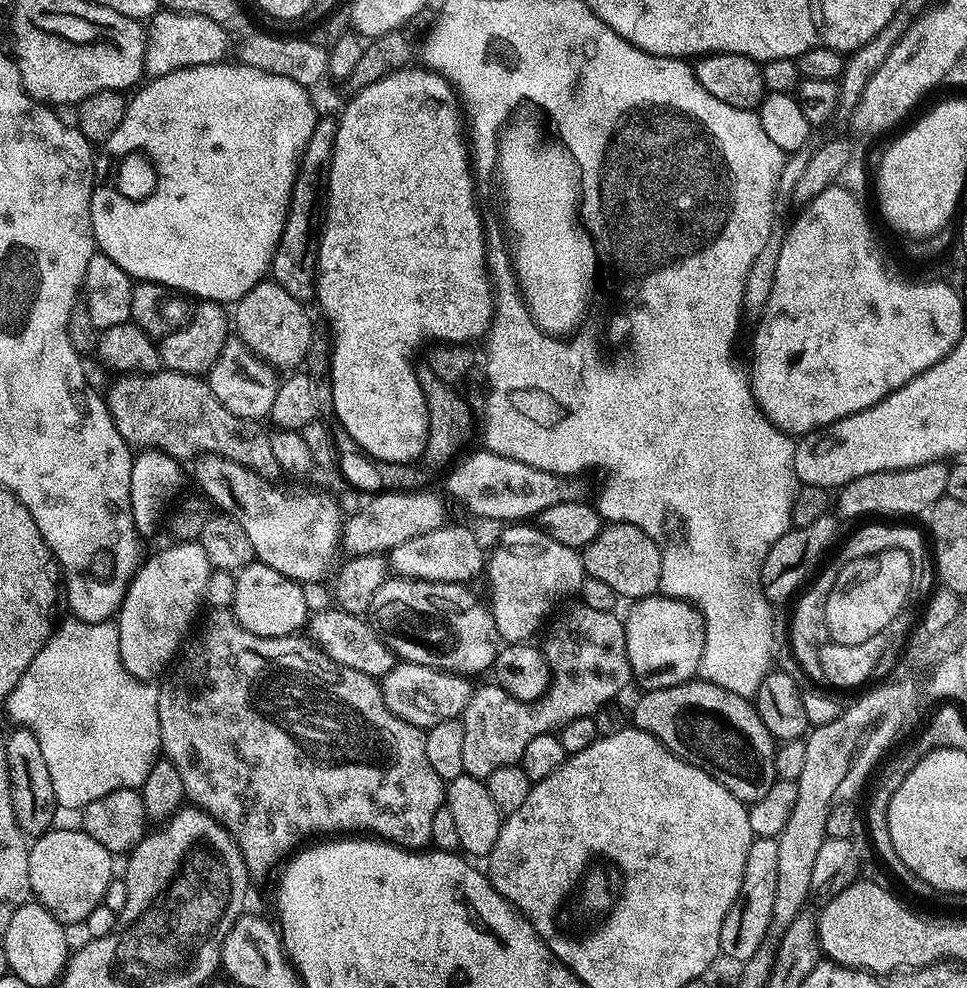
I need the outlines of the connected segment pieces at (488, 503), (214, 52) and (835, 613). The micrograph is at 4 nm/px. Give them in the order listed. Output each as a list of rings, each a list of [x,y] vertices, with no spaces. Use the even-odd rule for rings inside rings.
[[[479,451],[466,457],[448,476],[449,494],[472,516],[481,516],[484,520],[528,522],[550,506],[562,503],[569,495],[564,485],[567,483],[561,477],[502,454]]]
[[[167,10],[157,12],[151,17],[146,28],[147,75],[149,77],[161,76],[190,66],[221,63],[227,57],[224,55],[228,52],[228,30],[225,25],[214,22],[210,18],[202,18],[198,14],[178,14]]]
[[[882,550],[873,556],[858,558],[847,561],[844,569],[836,572],[836,581],[830,590],[830,596],[826,604],[827,635],[835,644],[857,645],[866,642],[876,634],[886,629],[893,622],[894,618],[904,609],[904,602],[908,598],[912,586],[912,575],[914,569],[910,562],[910,554],[906,550]]]

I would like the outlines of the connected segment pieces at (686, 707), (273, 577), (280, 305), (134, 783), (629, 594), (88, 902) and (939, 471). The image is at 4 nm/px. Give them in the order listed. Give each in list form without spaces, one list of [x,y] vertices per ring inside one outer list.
[[[699,678],[669,688],[650,688],[640,695],[644,696],[638,697],[632,708],[631,723],[665,744],[678,758],[690,762],[690,766],[706,770],[734,798],[752,804],[776,783],[778,744],[770,730],[762,726],[751,699]]]
[[[253,562],[241,572],[236,573],[236,586],[232,613],[236,621],[250,634],[258,634],[266,638],[279,636],[295,636],[301,631],[300,627],[307,625],[310,620],[305,585],[298,580],[286,578],[286,574],[278,574],[278,570],[270,570],[270,566]]]
[[[271,278],[255,284],[243,298],[235,301],[234,332],[245,345],[267,364],[277,370],[296,370],[308,359],[314,339],[312,320],[308,317],[305,301],[294,298]]]
[[[68,618],[68,621],[61,628],[59,625],[52,635],[48,637],[47,642],[42,646],[42,650],[38,650],[34,662],[30,662],[30,666],[26,666],[26,674],[22,674],[18,686],[8,695],[6,707],[8,707],[9,714],[17,720],[15,723],[32,729],[33,734],[38,738],[38,742],[41,743],[43,757],[46,758],[47,769],[50,772],[50,782],[53,783],[57,805],[61,809],[76,808],[76,810],[82,810],[90,802],[94,802],[114,790],[122,790],[123,788],[135,788],[138,790],[146,782],[146,774],[150,774],[152,763],[157,760],[162,752],[160,747],[160,727],[158,726],[159,697],[160,694],[155,683],[134,678],[134,674],[130,674],[126,670],[118,650],[118,630],[115,623],[96,620],[91,624],[85,620]]]
[[[608,522],[598,538],[582,549],[582,559],[585,573],[589,577],[606,582],[625,601],[628,599],[628,602],[635,602],[660,592],[661,551],[661,545],[638,530],[638,526]]]
[[[53,827],[43,835],[37,835],[31,841],[28,849],[28,861],[30,862],[30,886],[35,903],[41,904],[59,924],[65,926],[83,925],[84,920],[100,904],[104,903],[106,886],[114,879],[112,872],[113,853],[106,850],[99,842],[94,842],[90,834],[86,834],[79,827],[58,828]]]
[[[935,460],[922,466],[903,468],[902,470],[886,470],[878,474],[862,474],[862,478],[854,478],[854,482],[843,484],[834,496],[834,512],[841,521],[861,518],[916,518],[919,514],[927,513],[946,494],[946,480],[949,465]]]

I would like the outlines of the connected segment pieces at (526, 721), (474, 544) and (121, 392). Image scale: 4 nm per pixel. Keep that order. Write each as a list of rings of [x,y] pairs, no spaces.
[[[578,606],[565,616],[558,616],[551,621],[552,629],[542,643],[550,673],[550,683],[542,698],[522,702],[495,682],[473,691],[462,717],[465,776],[487,781],[494,770],[519,764],[522,750],[526,750],[526,745],[538,738],[538,734],[556,734],[574,719],[595,717],[603,704],[610,703],[628,683],[633,683],[624,620],[618,618],[615,611]]]
[[[445,523],[438,530],[430,530],[418,538],[410,538],[390,553],[390,568],[397,577],[409,580],[429,580],[443,584],[467,585],[476,575],[486,568],[486,548],[480,545],[480,540],[468,528],[460,524]]]
[[[167,370],[117,376],[120,377],[109,386],[108,392],[106,391],[106,403],[114,426],[118,426],[118,434],[122,434],[122,438],[133,449],[156,448],[159,452],[170,454],[181,462],[187,462],[188,459],[191,461],[201,454],[207,454],[225,456],[247,468],[257,470],[276,468],[274,454],[270,450],[269,433],[267,431],[264,433],[265,425],[230,414],[230,410],[226,410],[226,406],[222,406],[222,402],[214,398],[214,390],[210,390],[207,379]]]

